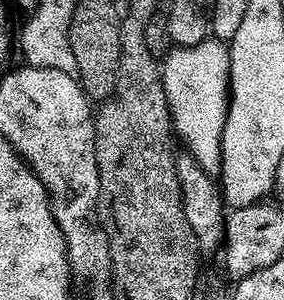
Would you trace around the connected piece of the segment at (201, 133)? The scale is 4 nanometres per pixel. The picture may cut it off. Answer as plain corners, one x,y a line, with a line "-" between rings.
209,37
193,47
173,46
172,52
162,59
160,76
172,115
175,134
185,143
187,154
193,155
209,173
219,172
222,157
222,129
228,116
230,88
228,70
229,44
215,37

